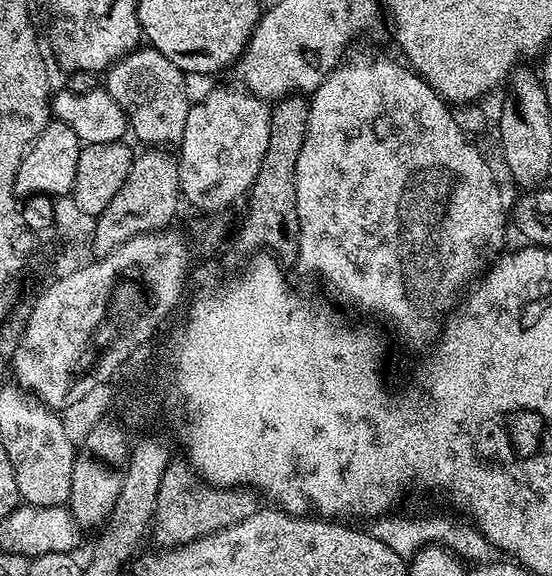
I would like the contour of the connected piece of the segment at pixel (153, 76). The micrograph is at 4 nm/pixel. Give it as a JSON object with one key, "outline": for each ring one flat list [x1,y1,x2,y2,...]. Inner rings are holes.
{"outline":[[137,48,108,67,102,78,102,86,123,108,131,137,144,142,140,144,148,148,172,148,180,143,186,128,190,97,188,98,188,86,184,81,184,71,166,60,162,52]]}

